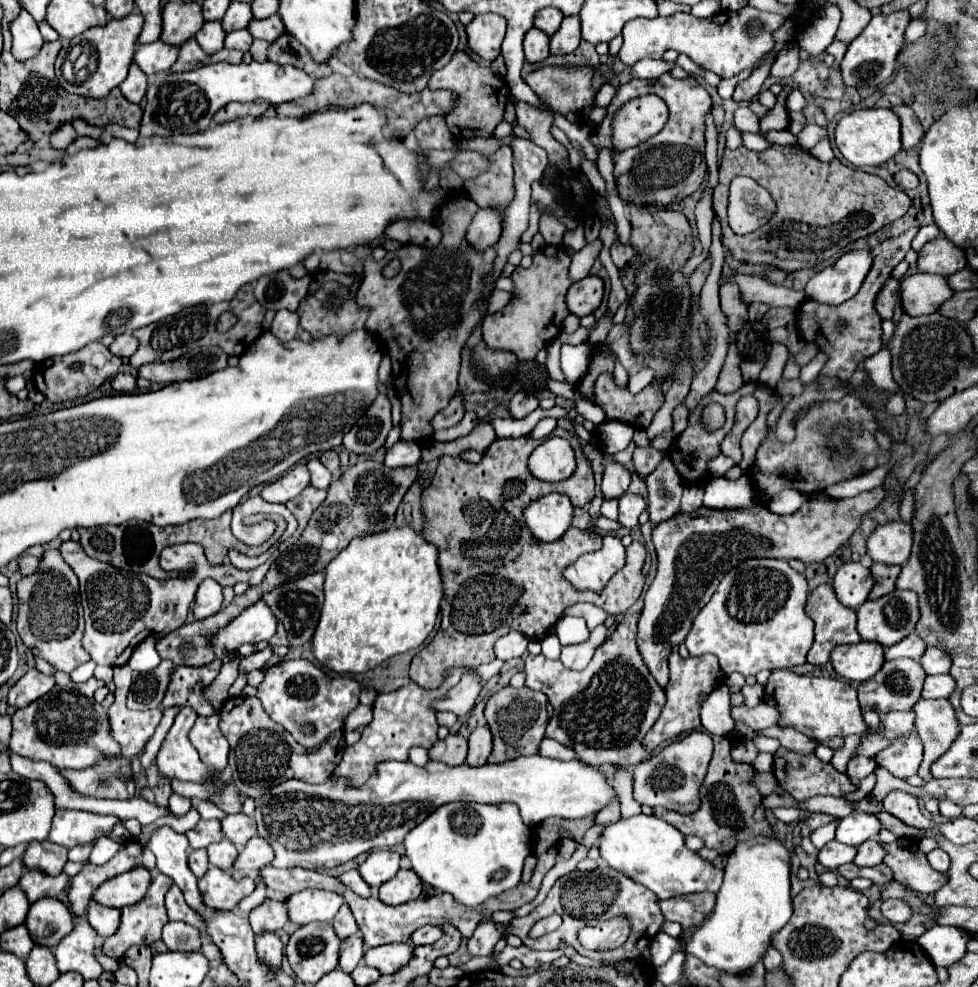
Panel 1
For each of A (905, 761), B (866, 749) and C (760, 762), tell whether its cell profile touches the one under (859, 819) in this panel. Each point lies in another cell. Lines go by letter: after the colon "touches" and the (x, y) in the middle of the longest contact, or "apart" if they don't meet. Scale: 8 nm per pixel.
A: apart
B: apart
C: apart

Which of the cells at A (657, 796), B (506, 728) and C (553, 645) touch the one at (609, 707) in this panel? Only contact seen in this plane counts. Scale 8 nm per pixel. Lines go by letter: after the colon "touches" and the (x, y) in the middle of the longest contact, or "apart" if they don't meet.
A: touches (637, 762)
B: touches (538, 690)
C: touches (549, 658)

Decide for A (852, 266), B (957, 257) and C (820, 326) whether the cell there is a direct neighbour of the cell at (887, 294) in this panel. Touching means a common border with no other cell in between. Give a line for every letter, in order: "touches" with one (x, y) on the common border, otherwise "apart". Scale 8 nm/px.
A: apart
B: apart
C: touches (876, 296)

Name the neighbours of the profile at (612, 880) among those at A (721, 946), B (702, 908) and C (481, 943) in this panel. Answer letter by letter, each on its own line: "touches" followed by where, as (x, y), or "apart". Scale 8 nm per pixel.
A: touches (649, 944)
B: touches (660, 910)
C: touches (498, 930)

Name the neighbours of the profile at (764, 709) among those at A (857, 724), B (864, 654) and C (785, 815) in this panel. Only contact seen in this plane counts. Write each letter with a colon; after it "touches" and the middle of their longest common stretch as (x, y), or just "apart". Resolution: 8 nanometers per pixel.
A: touches (779, 712)
B: apart
C: apart

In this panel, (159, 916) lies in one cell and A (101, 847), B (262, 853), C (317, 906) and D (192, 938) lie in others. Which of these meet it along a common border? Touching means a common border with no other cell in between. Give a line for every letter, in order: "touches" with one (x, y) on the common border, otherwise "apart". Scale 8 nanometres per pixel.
A: apart
B: apart
C: apart
D: touches (162, 928)

